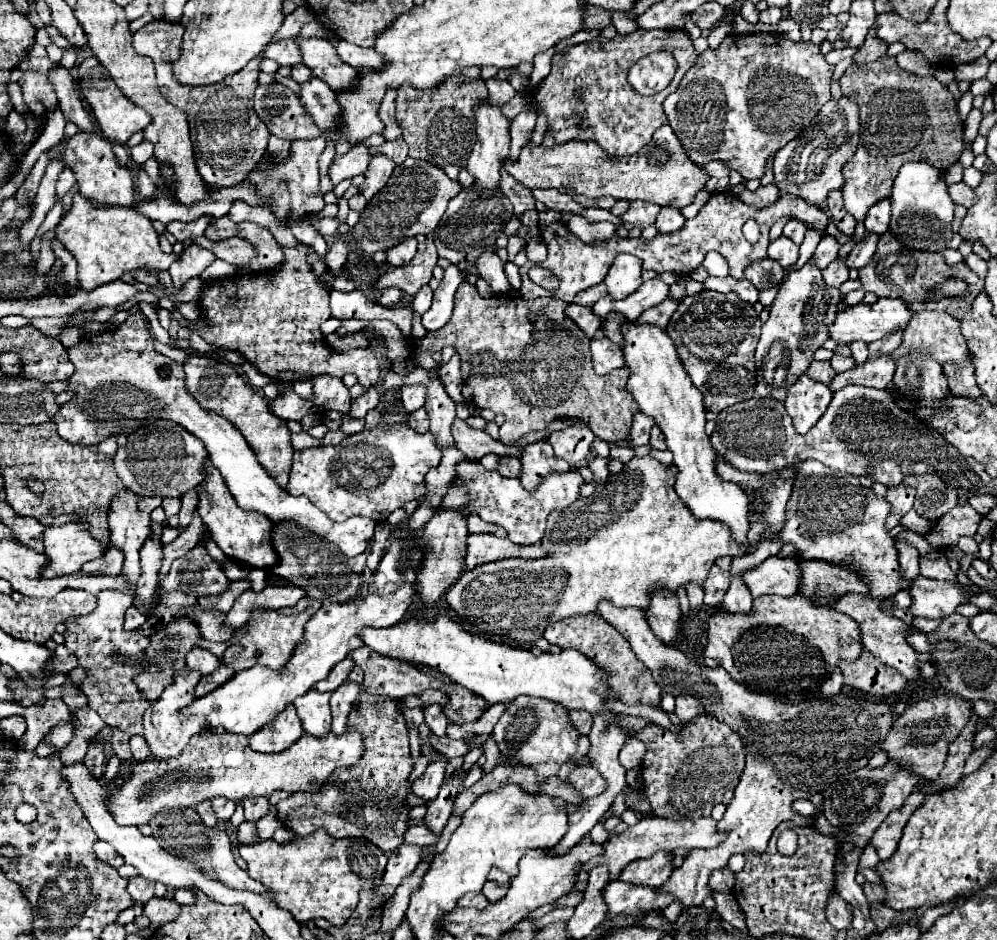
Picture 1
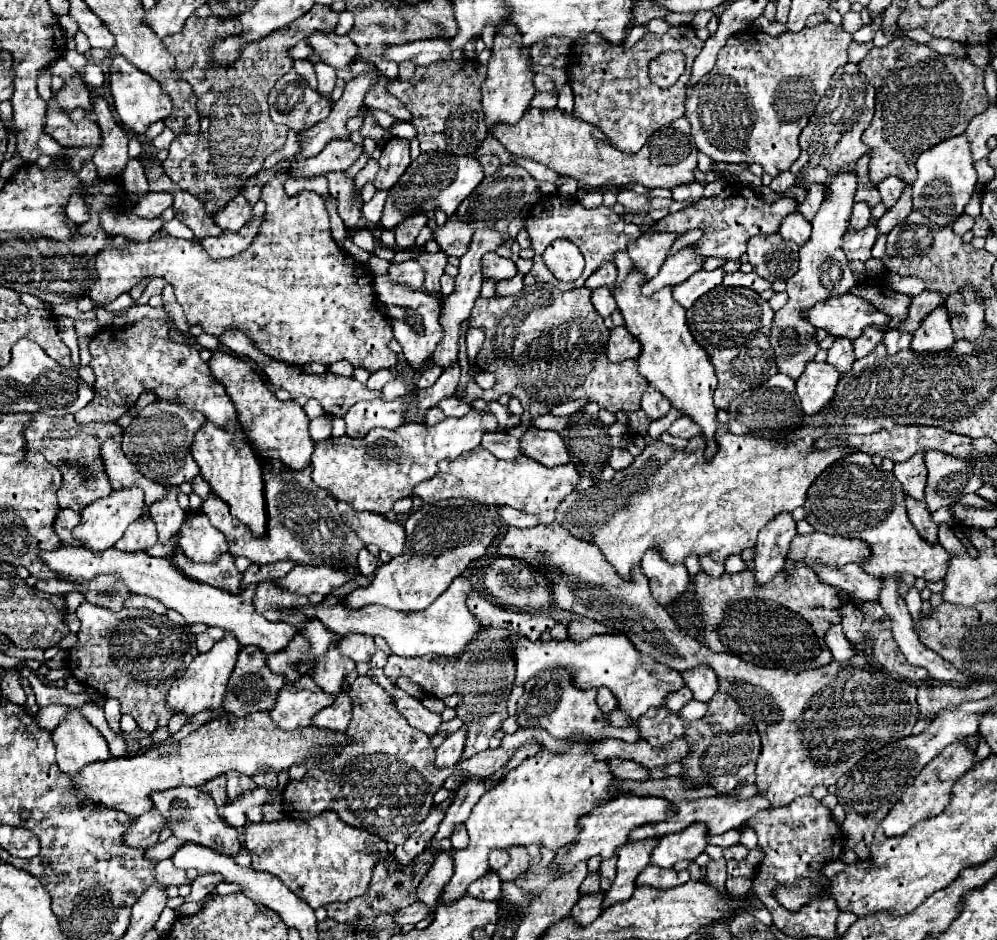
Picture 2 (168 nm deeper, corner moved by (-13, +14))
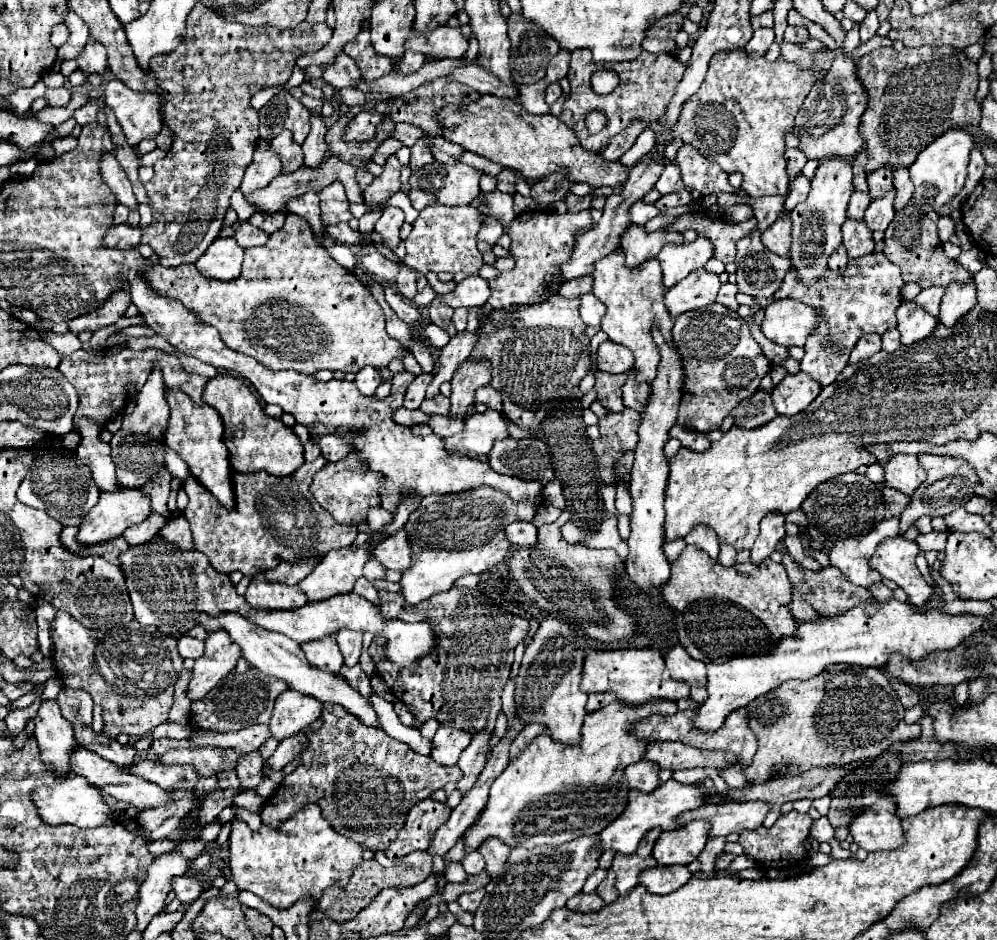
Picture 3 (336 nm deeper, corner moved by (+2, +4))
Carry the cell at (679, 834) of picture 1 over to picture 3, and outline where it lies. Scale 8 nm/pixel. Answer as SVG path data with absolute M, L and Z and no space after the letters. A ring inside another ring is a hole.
M740 802L740 804L706 804L692 812L684 812L678 820L688 824L690 820L706 818L710 820L710 838L728 836L730 832L742 832L762 826L766 814L770 812L768 802Z

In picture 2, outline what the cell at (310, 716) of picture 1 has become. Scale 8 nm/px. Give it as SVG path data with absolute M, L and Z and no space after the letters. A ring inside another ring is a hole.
M331 648L331 652L327 652L327 656L313 668L311 678L327 696L337 696L351 672L355 672L355 664L349 658L343 658L337 648Z

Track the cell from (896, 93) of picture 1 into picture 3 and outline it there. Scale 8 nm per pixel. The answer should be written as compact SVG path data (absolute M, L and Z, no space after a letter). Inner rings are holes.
M952 46L904 48L902 52L878 48L858 58L858 76L870 100L860 124L868 152L866 172L880 166L910 166L946 130L964 128L970 132L980 124L976 64L968 60L964 50L952 50Z

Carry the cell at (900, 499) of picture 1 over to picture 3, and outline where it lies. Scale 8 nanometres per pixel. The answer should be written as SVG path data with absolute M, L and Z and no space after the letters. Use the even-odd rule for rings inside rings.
M896 454L886 464L886 486L892 486L908 496L926 480L926 470L918 464L918 456L912 454Z

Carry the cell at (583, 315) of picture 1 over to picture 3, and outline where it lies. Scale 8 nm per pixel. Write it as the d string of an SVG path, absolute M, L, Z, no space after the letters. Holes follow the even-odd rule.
M584 294L580 298L580 318L588 326L600 326L604 314L606 314L606 306L594 294Z

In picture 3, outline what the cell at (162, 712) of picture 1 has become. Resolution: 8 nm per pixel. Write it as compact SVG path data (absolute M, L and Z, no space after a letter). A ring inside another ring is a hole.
M214 630L214 634L210 634L206 640L202 658L198 658L194 664L188 690L190 700L206 696L230 670L234 670L240 656L240 646L236 646L236 642L228 638L228 632Z

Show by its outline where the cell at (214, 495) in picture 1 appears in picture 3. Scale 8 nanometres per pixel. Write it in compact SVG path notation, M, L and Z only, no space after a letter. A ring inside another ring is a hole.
M166 388L166 400L170 406L170 420L164 432L164 444L182 456L182 460L188 464L194 478L202 486L206 486L224 506L232 508L234 506L232 468L228 462L226 444L222 440L224 426L222 426L220 416L206 402L194 404L192 398L188 398L188 394L176 388Z

